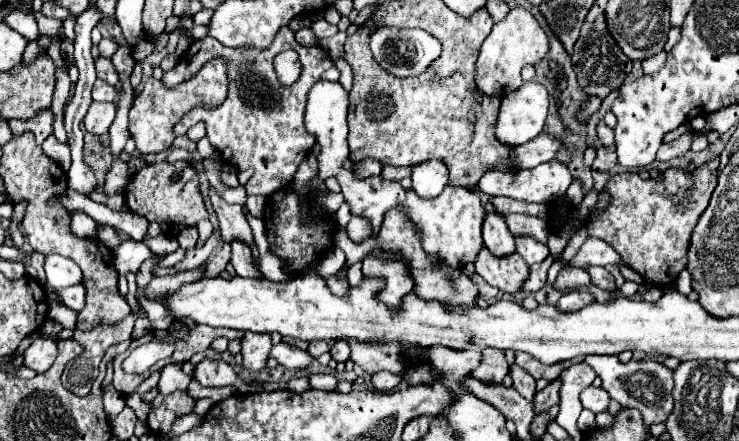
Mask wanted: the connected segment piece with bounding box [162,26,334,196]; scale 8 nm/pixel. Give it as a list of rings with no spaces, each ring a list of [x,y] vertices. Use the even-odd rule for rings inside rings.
[[[282,26],[268,48],[226,48],[218,40],[206,36],[202,40],[196,40],[182,56],[176,68],[164,72],[162,84],[164,86],[178,86],[180,82],[190,80],[206,62],[212,58],[222,58],[228,64],[228,98],[222,106],[214,110],[204,110],[196,108],[190,114],[186,114],[174,128],[176,136],[186,134],[190,126],[196,122],[206,124],[206,136],[210,144],[216,148],[220,158],[232,166],[236,166],[240,172],[252,168],[254,174],[244,186],[248,194],[260,194],[260,196],[270,196],[274,190],[282,188],[294,172],[298,170],[298,164],[306,158],[310,148],[314,146],[314,136],[306,132],[304,128],[304,106],[306,106],[306,96],[312,84],[316,84],[322,76],[324,70],[332,68],[330,56],[320,48],[320,46],[300,46],[294,40],[294,32],[288,26]],[[284,50],[294,50],[298,52],[300,64],[302,64],[302,74],[292,86],[282,86],[276,78],[274,72],[274,56],[284,52]]]

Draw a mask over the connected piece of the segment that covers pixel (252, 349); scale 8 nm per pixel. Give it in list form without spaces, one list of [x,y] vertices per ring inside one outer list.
[[[246,332],[242,338],[242,356],[244,356],[244,368],[248,370],[262,370],[266,368],[266,360],[272,350],[270,334],[254,334]]]

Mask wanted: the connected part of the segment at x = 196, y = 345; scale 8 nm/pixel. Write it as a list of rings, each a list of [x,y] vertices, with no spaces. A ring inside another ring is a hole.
[[[190,326],[188,338],[174,338],[170,332],[166,332],[166,340],[176,344],[174,356],[194,356],[206,350],[212,344],[212,340],[216,340],[218,336],[234,340],[234,338],[242,338],[242,334],[244,334],[242,330],[216,330],[210,326]]]

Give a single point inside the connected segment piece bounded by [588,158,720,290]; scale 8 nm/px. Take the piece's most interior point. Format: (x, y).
(649, 223)

